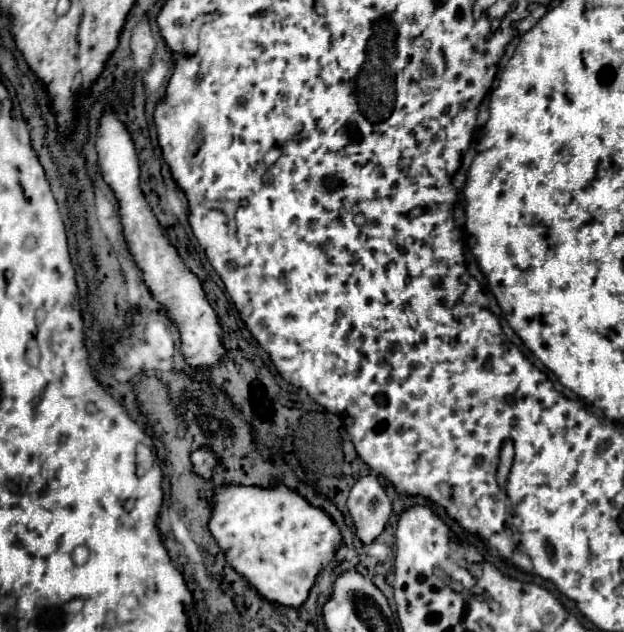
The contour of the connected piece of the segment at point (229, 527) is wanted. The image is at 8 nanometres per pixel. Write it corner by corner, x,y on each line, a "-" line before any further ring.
285,483
273,487
219,485
207,497
211,505
209,531
235,567
265,601
297,609
309,597
317,573
323,571
341,545
341,531
323,509
311,505

